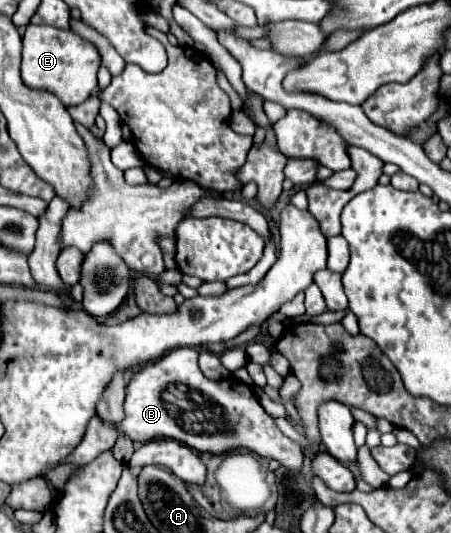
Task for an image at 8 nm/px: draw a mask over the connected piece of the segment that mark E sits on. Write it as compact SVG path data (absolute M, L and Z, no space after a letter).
M28 25L22 51L22 81L28 87L54 93L66 107L80 105L98 87L98 67L98 49L74 31L64 31L50 25Z

